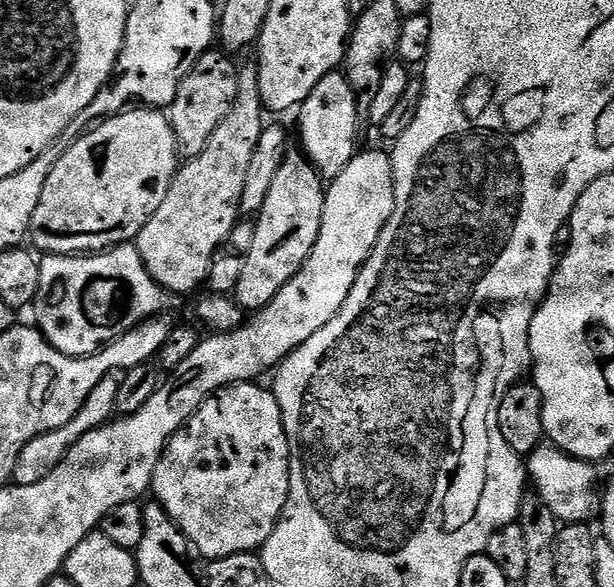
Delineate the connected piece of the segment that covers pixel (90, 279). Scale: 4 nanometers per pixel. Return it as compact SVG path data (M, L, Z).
M119 243L100 253L80 255L45 255L40 260L39 289L33 298L31 311L37 314L35 320L45 340L59 353L68 355L94 355L105 344L115 341L131 330L136 323L151 319L166 310L170 296L165 288L149 276L143 265L143 257L133 243Z

